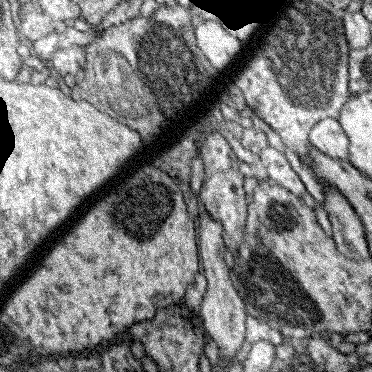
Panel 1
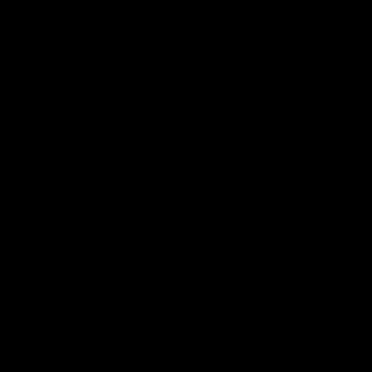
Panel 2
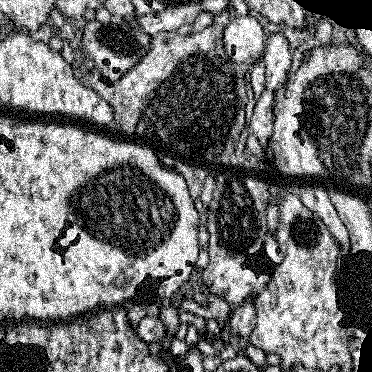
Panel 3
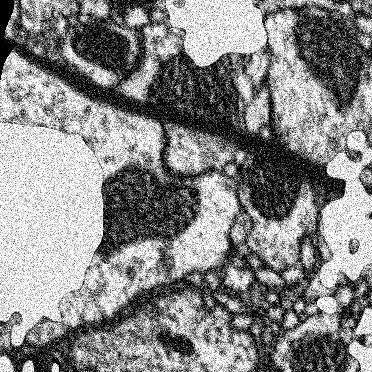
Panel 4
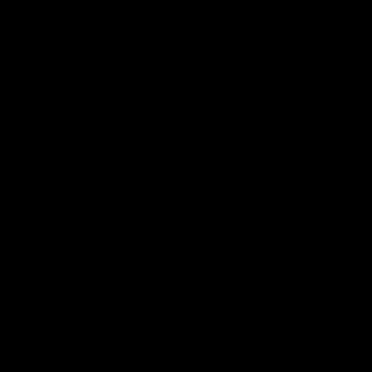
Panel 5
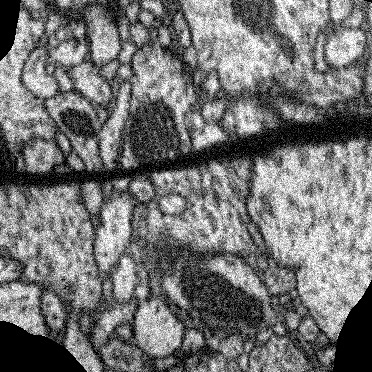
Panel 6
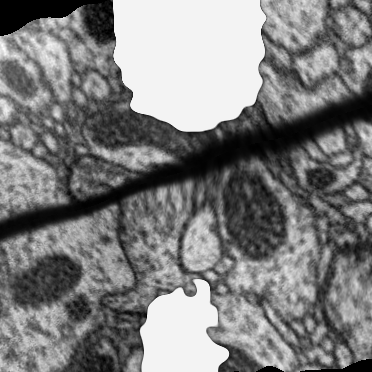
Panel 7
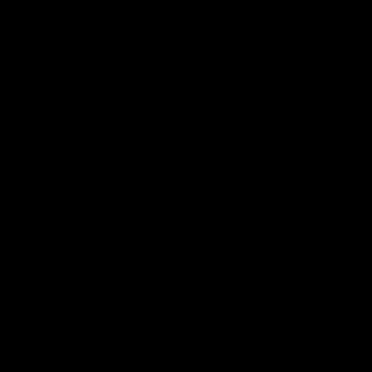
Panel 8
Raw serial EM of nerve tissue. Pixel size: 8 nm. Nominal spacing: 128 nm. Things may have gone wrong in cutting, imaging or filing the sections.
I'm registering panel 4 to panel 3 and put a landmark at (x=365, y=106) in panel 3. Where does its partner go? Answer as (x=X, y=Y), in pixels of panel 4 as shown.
(x=358, y=37)

